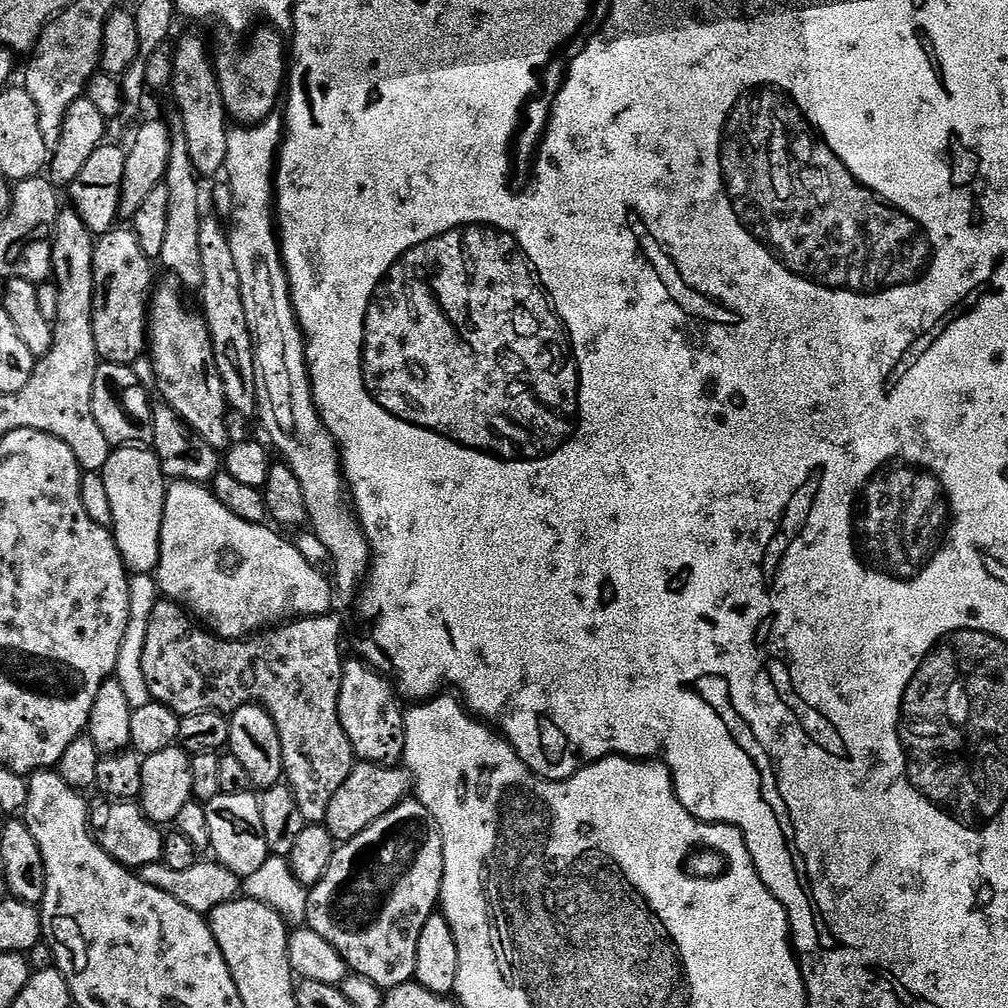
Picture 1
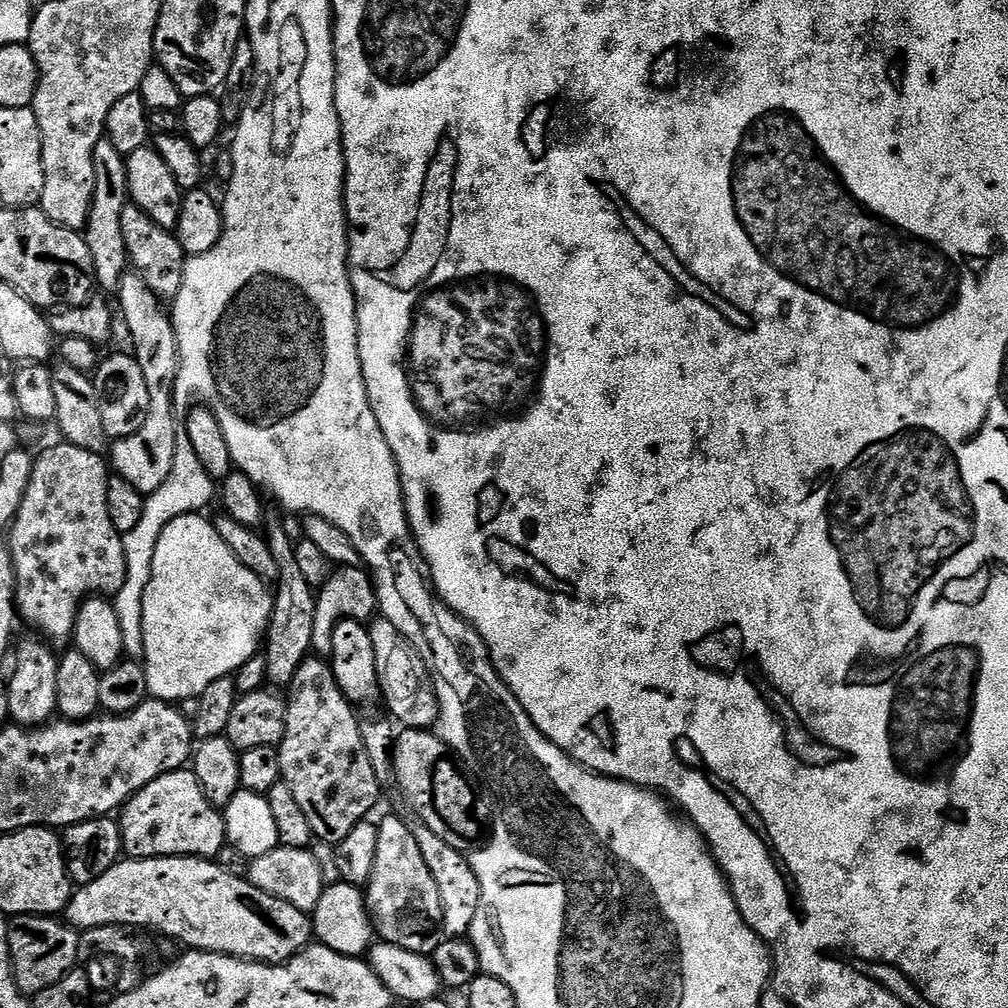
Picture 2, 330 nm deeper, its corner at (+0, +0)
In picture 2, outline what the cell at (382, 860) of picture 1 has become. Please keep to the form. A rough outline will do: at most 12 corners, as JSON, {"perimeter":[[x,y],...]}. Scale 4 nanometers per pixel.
{"perimeter":[[378,824],[366,885],[374,932],[431,957],[442,941],[438,882],[411,827]]}

